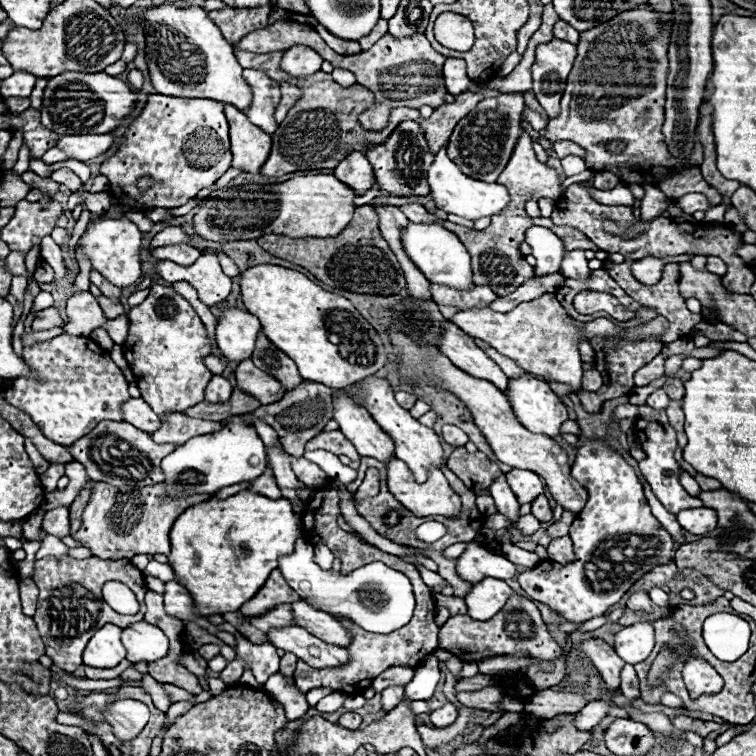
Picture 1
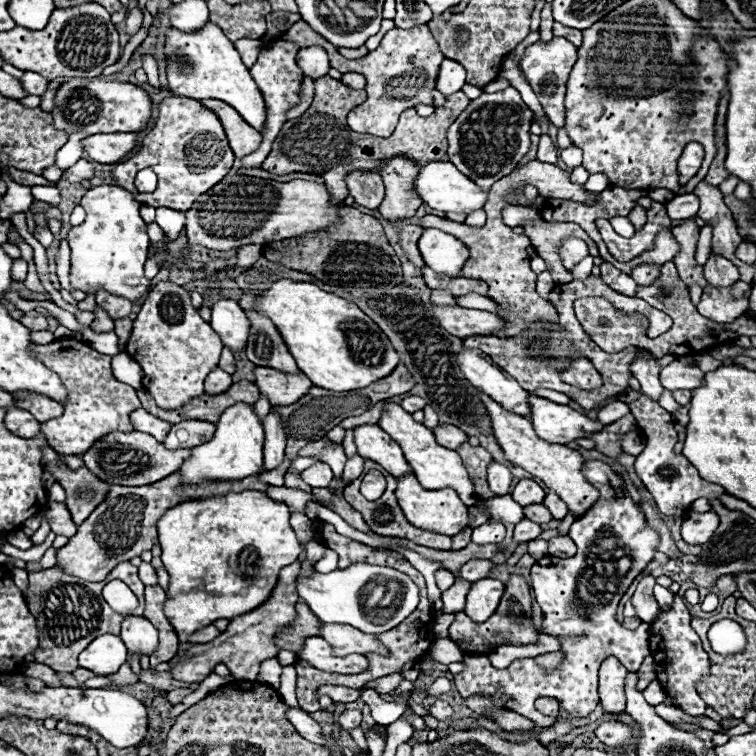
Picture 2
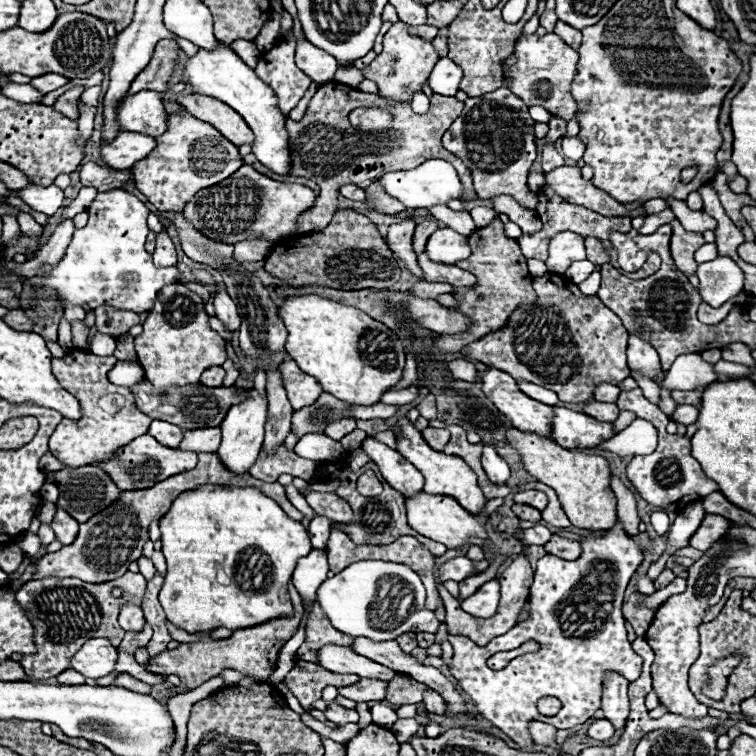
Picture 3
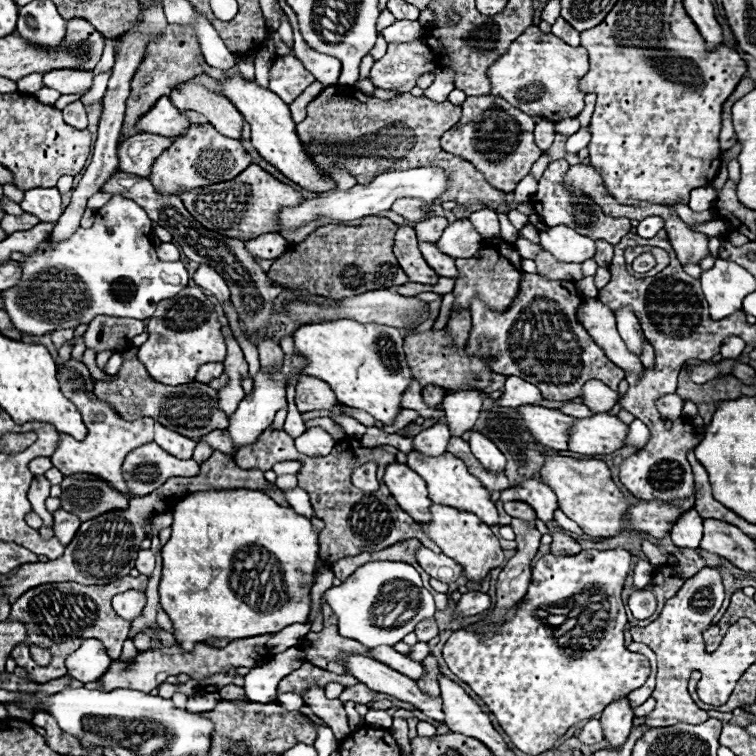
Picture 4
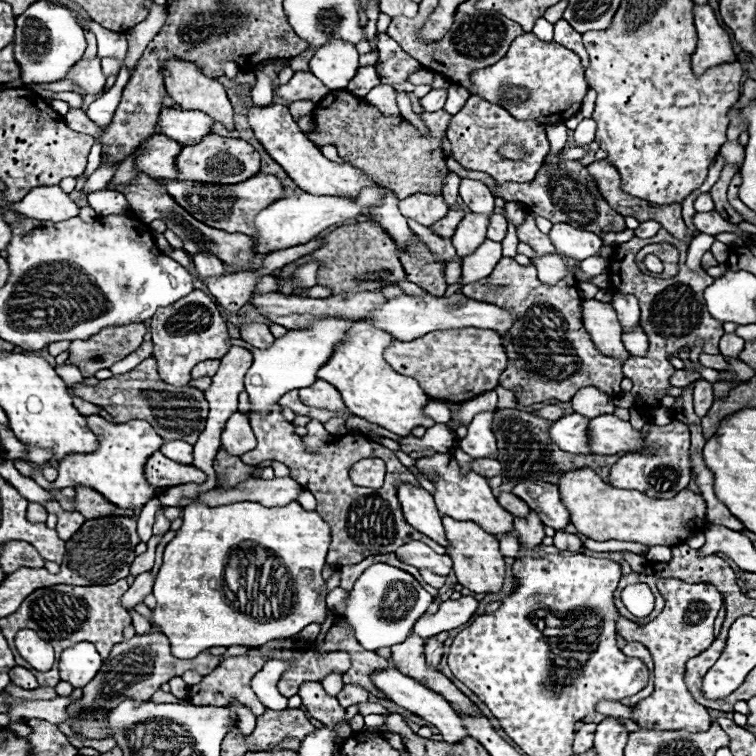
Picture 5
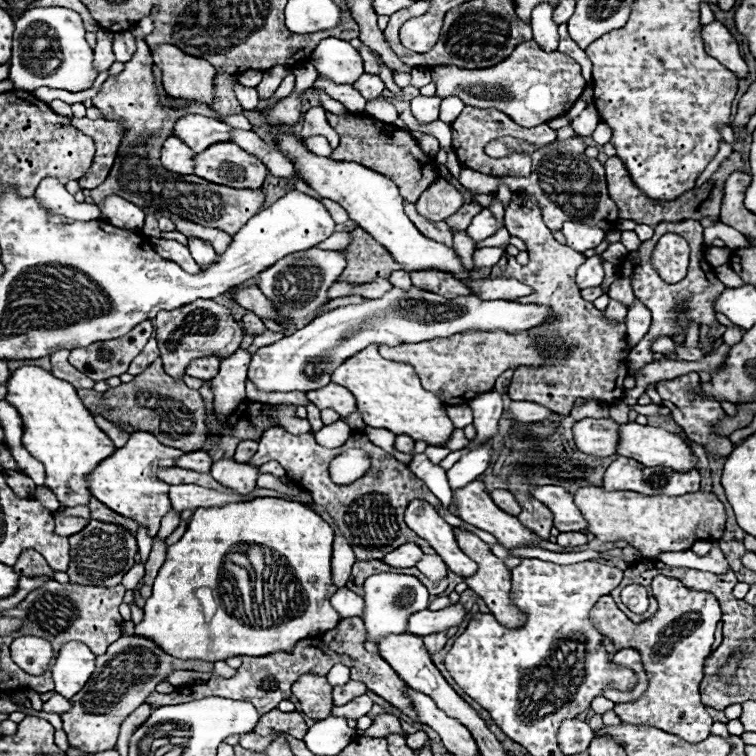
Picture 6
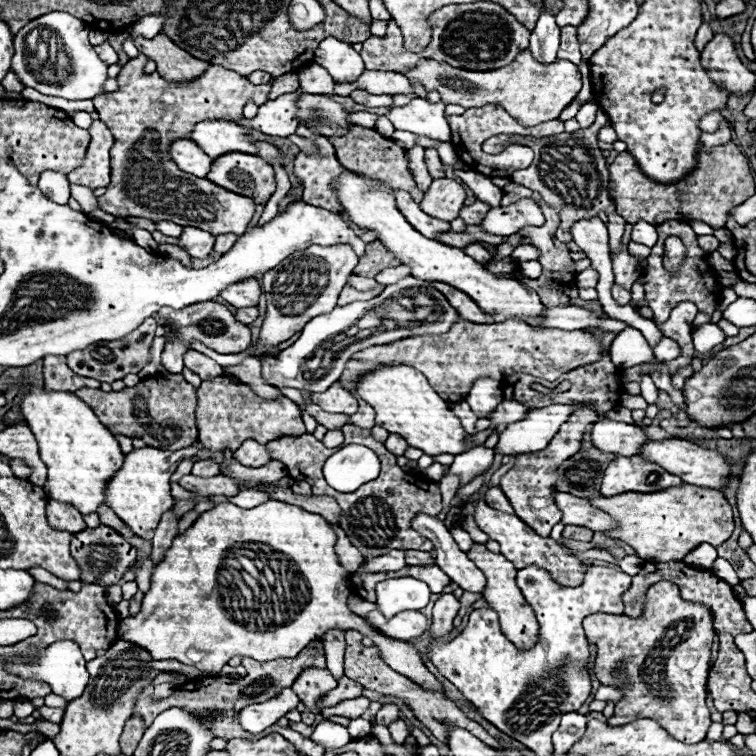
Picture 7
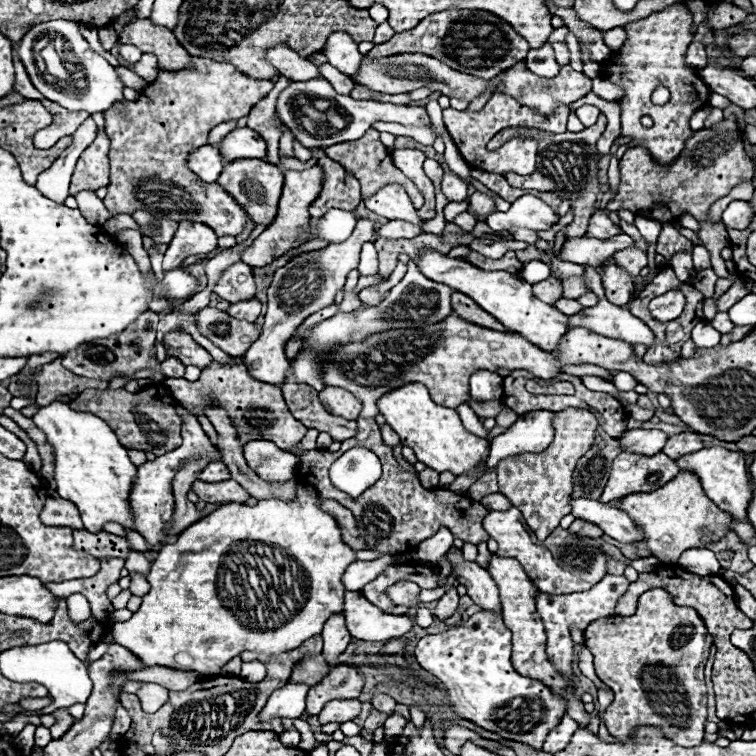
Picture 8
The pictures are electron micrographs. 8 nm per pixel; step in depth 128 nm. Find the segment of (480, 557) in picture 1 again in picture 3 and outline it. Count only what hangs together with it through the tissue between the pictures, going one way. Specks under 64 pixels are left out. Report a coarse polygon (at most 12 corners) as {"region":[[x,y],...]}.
{"region":[[452,558],[440,567],[441,582],[474,576],[474,562]]}

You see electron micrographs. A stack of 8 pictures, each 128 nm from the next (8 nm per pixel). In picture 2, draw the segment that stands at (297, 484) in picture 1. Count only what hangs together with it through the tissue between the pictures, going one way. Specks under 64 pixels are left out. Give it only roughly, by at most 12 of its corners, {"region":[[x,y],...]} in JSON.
{"region":[[276,412],[264,420],[264,468],[284,460],[286,434]]}

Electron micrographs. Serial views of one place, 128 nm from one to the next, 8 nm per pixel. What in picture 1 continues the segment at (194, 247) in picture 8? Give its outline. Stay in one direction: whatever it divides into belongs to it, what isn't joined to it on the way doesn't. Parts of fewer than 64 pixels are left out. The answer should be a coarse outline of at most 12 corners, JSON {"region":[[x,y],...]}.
{"region":[[222,308],[216,342],[232,362],[248,360],[260,322]]}

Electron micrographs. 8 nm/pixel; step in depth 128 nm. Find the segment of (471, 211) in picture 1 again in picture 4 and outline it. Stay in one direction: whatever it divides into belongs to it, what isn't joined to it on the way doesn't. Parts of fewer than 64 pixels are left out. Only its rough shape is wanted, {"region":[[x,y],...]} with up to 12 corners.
{"region":[[438,166],[396,170],[282,210],[280,228],[390,210],[398,198],[432,204],[450,186]]}

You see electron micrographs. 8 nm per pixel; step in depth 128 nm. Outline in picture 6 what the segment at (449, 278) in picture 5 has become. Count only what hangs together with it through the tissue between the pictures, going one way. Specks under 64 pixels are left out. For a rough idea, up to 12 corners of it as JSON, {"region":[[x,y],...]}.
{"region":[[454,232],[454,252],[462,266],[472,266],[474,242],[466,232]]}

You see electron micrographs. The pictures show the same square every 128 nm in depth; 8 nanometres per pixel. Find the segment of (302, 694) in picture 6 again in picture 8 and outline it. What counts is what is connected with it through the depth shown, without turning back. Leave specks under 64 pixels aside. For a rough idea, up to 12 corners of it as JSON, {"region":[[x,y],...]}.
{"region":[[322,656],[300,660],[290,676],[294,684],[316,686],[326,678]]}

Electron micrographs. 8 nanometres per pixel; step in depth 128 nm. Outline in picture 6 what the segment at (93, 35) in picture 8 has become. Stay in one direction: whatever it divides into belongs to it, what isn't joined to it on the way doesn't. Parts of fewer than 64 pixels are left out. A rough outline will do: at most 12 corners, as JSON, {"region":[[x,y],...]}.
{"region":[[98,30],[94,68],[104,72],[114,64],[112,32]]}

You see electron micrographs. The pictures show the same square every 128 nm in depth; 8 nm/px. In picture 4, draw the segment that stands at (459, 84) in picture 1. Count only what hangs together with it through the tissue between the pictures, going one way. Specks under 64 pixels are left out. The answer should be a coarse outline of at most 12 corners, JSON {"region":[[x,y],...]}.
{"region":[[448,66],[434,70],[434,82],[424,96],[434,102],[448,100],[456,74]]}

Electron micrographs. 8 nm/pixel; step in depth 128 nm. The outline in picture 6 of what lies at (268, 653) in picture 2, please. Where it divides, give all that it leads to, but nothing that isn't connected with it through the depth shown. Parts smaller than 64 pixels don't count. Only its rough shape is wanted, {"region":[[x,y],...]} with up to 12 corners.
{"region":[[122,636],[96,658],[62,714],[74,748],[116,746],[120,724],[176,670],[150,638]]}

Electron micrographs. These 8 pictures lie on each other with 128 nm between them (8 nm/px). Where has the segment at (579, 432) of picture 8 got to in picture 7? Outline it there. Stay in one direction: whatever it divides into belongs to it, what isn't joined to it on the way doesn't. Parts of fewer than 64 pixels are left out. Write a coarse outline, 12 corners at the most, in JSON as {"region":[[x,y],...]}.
{"region":[[576,410],[544,450],[518,454],[500,480],[516,516],[550,536],[562,512],[556,470],[596,412]]}

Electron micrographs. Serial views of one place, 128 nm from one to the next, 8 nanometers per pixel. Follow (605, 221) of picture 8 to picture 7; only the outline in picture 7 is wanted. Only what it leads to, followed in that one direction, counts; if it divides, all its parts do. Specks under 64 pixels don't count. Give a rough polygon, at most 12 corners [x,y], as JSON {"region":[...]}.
{"region":[[600,218],[576,222],[572,240],[598,272],[604,312],[644,334],[654,348],[664,334],[632,306],[618,306],[608,230]]}

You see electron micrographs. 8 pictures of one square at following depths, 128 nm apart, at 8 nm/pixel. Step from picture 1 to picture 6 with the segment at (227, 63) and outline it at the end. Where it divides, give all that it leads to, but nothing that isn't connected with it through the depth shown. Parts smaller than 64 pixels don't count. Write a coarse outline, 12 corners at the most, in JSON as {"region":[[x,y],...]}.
{"region":[[290,128],[274,144],[404,266],[452,272],[478,298],[530,294],[514,278],[468,280],[456,252],[408,220],[390,178],[316,156]]}

